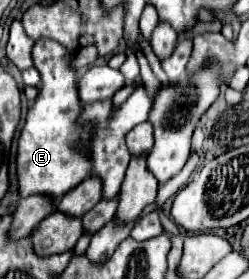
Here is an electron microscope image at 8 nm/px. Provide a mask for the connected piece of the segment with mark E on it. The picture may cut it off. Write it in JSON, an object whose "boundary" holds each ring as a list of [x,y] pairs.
{"boundary":[[[40,38],[34,42],[32,60],[34,68],[40,72],[40,86],[18,138],[16,176],[20,198],[42,194],[52,202],[58,202],[90,172],[86,152],[78,148],[88,140],[88,134],[82,134],[82,128],[76,124],[80,116],[80,100],[76,90],[76,72],[70,68],[72,58],[74,54],[68,54],[66,48],[50,38]]]}

